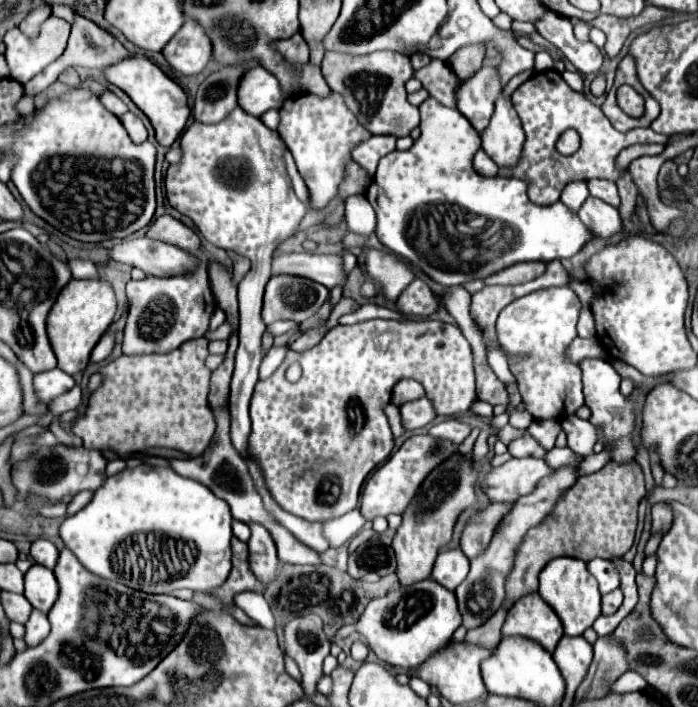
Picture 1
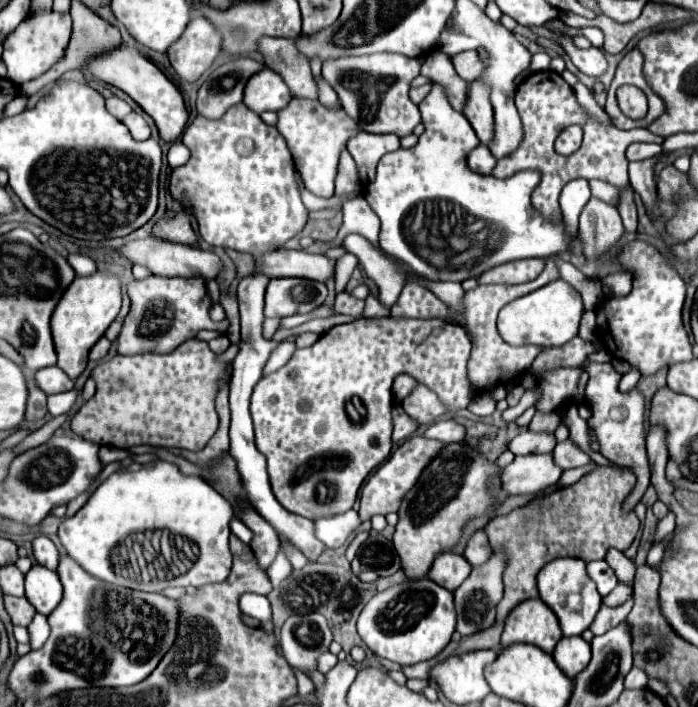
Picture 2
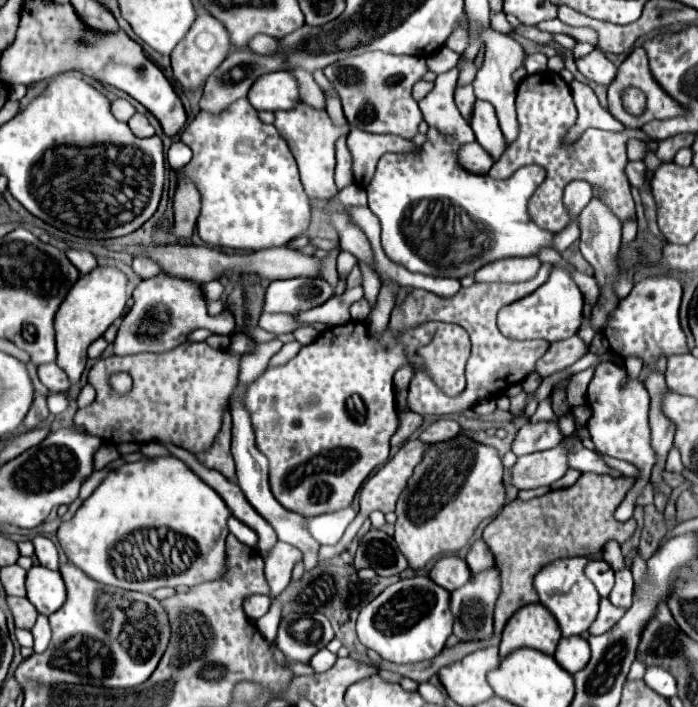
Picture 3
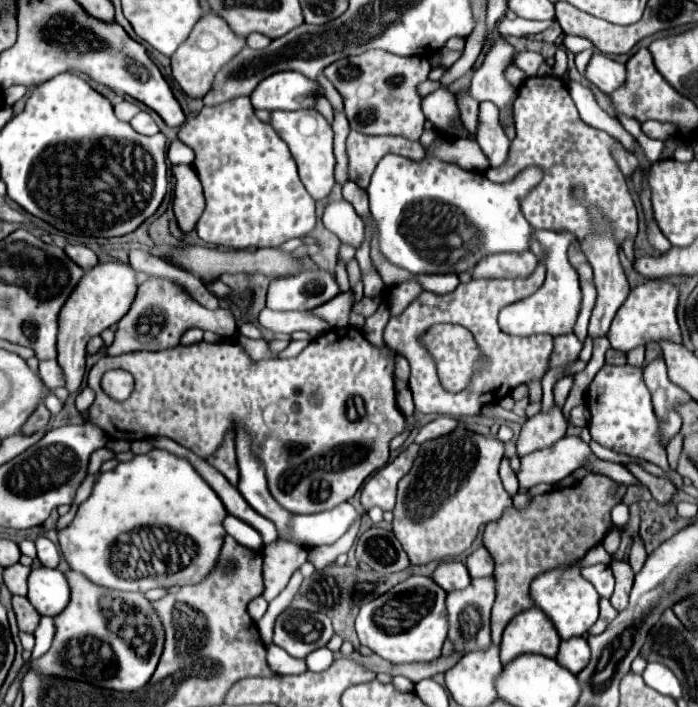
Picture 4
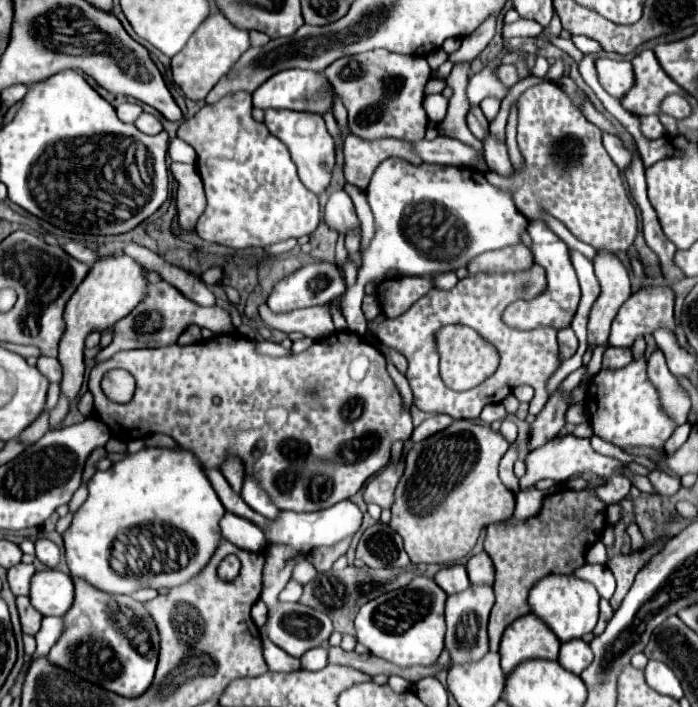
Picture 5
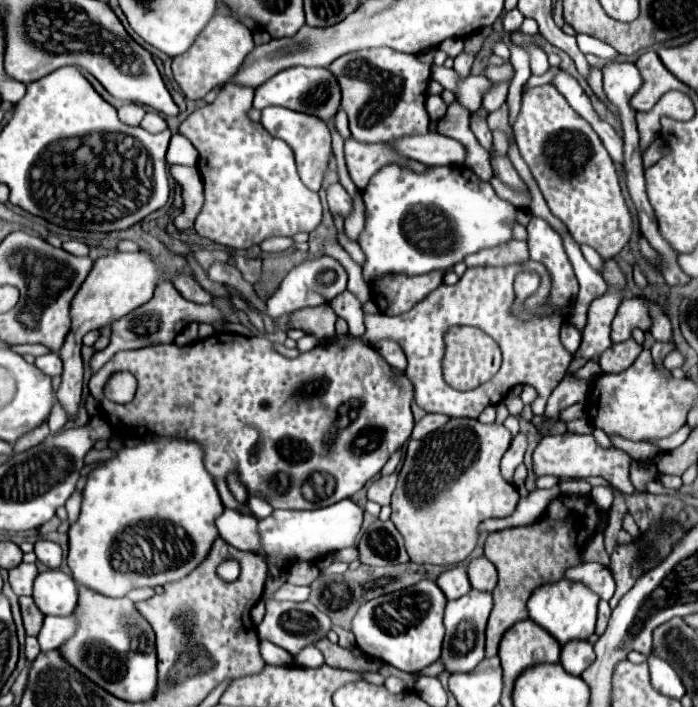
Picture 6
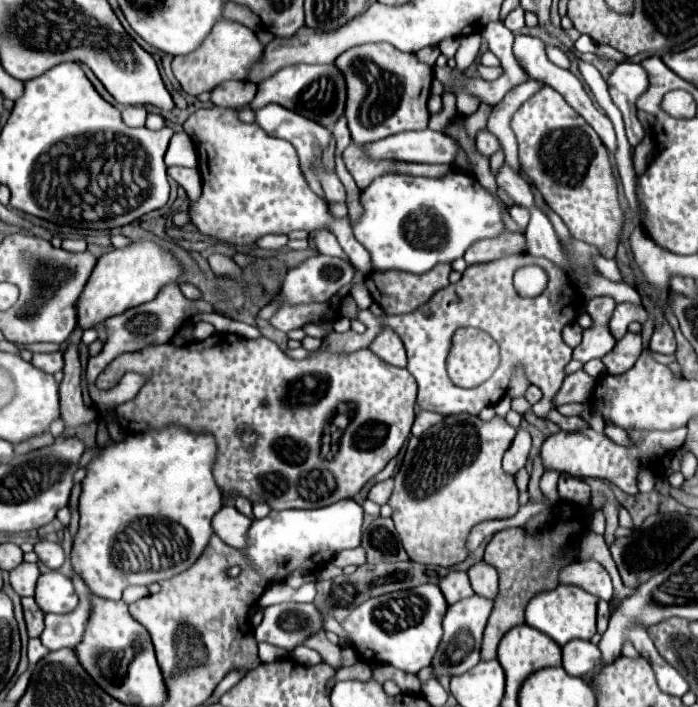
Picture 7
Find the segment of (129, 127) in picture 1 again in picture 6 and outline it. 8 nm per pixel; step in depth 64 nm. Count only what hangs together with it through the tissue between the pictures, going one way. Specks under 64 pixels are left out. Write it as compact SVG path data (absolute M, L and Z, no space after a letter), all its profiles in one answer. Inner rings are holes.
M148 112L148 114L144 116L144 120L140 122L140 126L142 126L144 130L152 132L152 134L166 130L166 122L164 122L164 118L162 118L160 114L156 114L156 112Z

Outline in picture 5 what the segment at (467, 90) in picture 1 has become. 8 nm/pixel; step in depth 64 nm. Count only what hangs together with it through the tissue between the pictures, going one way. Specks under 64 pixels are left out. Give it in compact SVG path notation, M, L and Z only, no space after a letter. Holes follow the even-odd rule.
M486 98L486 100L482 100L482 102L480 102L480 108L482 108L482 112L484 112L486 120L488 120L488 122L492 122L492 120L496 118L498 110L500 110L500 102L498 102L496 98ZM492 132L488 136L488 140L484 140L484 160L486 160L488 168L498 174L510 176L514 170L510 164L510 158L508 158L506 144L502 140L498 140Z

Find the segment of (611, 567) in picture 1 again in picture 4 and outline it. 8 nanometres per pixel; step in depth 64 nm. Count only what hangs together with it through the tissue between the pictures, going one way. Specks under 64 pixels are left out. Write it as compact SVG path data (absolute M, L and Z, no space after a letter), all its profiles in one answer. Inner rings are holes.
M608 564L586 566L586 568L582 568L582 576L594 584L594 588L598 590L598 594L602 598L610 598L612 596L614 576L612 576L612 570L610 570Z

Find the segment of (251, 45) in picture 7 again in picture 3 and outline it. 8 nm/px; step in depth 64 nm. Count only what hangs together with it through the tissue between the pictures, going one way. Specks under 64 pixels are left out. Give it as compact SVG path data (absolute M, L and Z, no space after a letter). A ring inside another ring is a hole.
M208 12L200 14L192 28L188 30L188 36L184 36L184 40L180 40L180 44L172 50L170 58L172 58L172 70L174 70L174 78L184 86L184 88L196 88L200 84L206 82L206 78L222 64L222 60L226 58L228 50L232 48L230 40L228 40L228 32L226 28L212 18Z

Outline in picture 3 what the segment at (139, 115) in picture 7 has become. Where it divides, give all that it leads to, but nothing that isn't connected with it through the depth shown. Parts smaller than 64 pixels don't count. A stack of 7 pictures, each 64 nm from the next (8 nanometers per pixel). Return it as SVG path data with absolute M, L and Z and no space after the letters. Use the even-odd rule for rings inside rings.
M120 98L112 100L110 110L112 110L112 114L114 114L114 116L116 116L120 122L128 122L128 120L130 120L130 116L136 112L136 110L134 110L134 106L132 106L130 102L120 100Z

